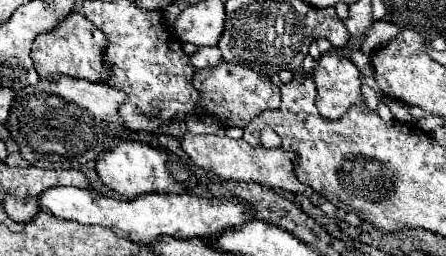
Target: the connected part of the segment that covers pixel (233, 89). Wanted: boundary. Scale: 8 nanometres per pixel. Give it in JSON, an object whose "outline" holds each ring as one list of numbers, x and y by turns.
{"outline":[[221,61,217,67,199,69,193,75,193,87,199,91,199,101,195,111,205,111,221,121,223,127,245,127,253,117,267,109,277,109,281,103,279,87,271,83,269,75,261,75,245,65]]}

